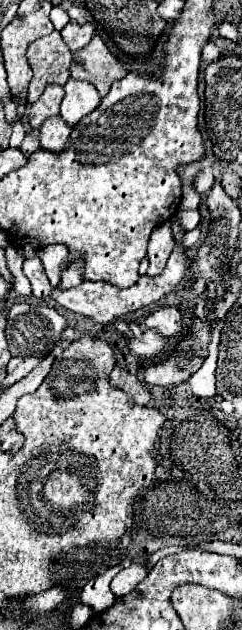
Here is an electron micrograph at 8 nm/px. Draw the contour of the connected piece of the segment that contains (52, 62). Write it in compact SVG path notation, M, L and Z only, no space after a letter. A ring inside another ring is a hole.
M59 31L33 41L27 47L27 59L33 69L33 79L27 87L27 103L35 103L35 99L39 99L47 85L67 83L71 51L69 47L65 47Z

